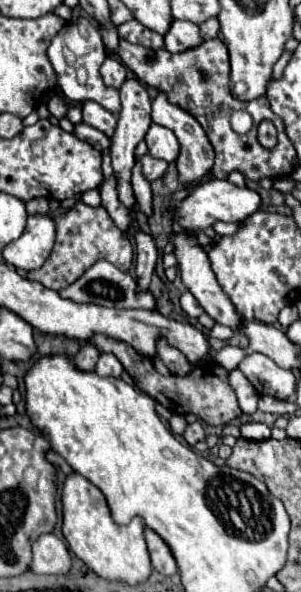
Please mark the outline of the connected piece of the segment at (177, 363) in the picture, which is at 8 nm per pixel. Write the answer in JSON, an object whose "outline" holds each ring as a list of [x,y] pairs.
{"outline":[[[157,338],[155,356],[169,368],[169,372],[177,376],[185,376],[187,372],[191,372],[191,366],[187,364],[187,358],[183,356],[183,352],[179,352],[177,348],[171,348],[171,344],[167,344],[167,340],[163,338]]]}

